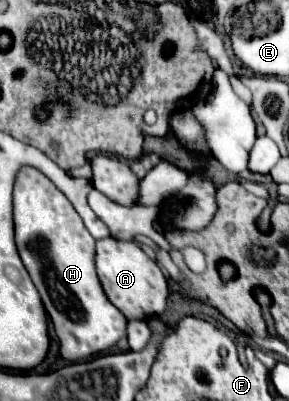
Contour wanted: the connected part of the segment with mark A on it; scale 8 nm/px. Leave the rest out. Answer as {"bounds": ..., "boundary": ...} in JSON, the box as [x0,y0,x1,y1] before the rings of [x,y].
{"bounds":[96,236,168,320],"boundary":[[[110,236],[104,240],[98,240],[96,270],[108,300],[128,320],[144,320],[150,316],[158,316],[166,308],[166,300],[168,300],[166,278],[160,266],[154,260],[150,260],[134,242],[120,242],[120,240],[112,240]]]}

